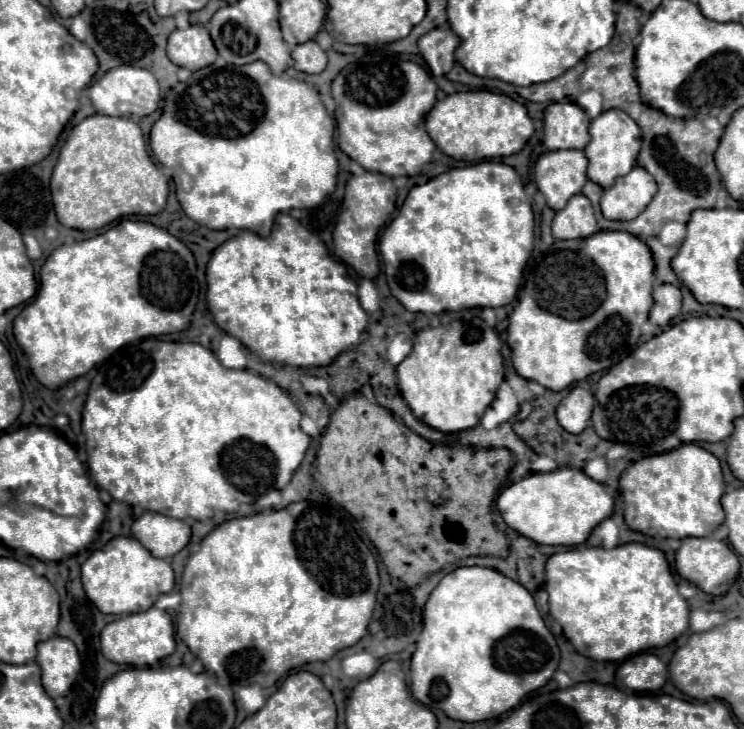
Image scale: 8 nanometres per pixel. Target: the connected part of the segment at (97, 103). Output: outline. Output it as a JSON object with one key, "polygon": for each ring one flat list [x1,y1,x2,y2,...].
{"polygon":[[120,65,110,69,102,79,98,79,96,83,92,83,88,87,88,95,92,105,96,107,96,111,100,115,110,115,110,117,144,117,150,115,158,109,158,101,160,101,160,87,156,77,146,71,146,69,138,69,138,67,130,67,130,65]]}

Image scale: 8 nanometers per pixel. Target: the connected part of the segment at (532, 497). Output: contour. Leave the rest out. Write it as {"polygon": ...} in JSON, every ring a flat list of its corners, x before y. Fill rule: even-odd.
{"polygon":[[560,467,556,471,550,471,550,473,530,473,524,479,512,483,510,487,506,487,500,493,496,505,498,505,498,511,500,511,500,515,508,527,512,527,520,535,524,535,524,537,528,537,540,545,578,545,578,543,586,541,586,537,590,535,590,531,598,523,602,523,604,519,608,519,612,515,614,499,604,489,602,483,590,479,582,469]]}

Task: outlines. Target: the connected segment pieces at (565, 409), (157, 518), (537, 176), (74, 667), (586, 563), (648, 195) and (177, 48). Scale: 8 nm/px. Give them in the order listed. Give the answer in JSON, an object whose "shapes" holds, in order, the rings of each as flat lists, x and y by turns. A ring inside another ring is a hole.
{"shapes":[[[574,387,558,405,556,415,558,423,568,431,568,433,582,433,584,427,590,421,594,407,594,397,588,389,584,387]],[[146,511,134,521,132,535,146,545,154,557,168,559,188,545,192,529,186,521]],[[548,151,534,167,534,181,546,197,548,207,560,211,570,197,578,195,588,181,588,159,584,151]],[[58,635,38,645,36,663,42,667,42,685,52,699,68,693,82,667,74,641]],[[626,543,614,549,582,545,570,551,554,553,546,561,544,589,548,591,550,615,560,623,566,639,580,655,594,661,624,661,634,653,664,647,688,629,690,607,678,593,664,553,642,543]],[[634,167,626,177,620,177,600,199,602,215,606,219,634,219,652,201,658,191,654,177,642,167]],[[190,25,186,29,176,29,168,37,168,57,180,67,198,71,212,65,218,53,210,41,210,33,202,25]]]}

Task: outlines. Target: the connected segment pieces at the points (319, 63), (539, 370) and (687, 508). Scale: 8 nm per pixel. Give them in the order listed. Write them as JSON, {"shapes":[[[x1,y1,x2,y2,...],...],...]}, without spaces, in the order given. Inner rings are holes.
{"shapes":[[[306,41,292,49,294,69,304,73,322,73,326,69,326,53,318,47,316,41]],[[598,231,598,233,594,233,594,237,586,237,586,241,554,241,548,251,544,251,544,253,530,259,530,263,526,267,526,273,524,273,524,287,520,291,520,301,518,301,516,309,510,315,508,345,512,349,514,369,518,371,520,377,524,377,528,381,538,381,546,389,562,391,562,389,586,379,588,375,592,375,596,371,604,371,604,369,614,367,616,363,626,359,638,347,640,327,646,323,650,307,654,303,652,301,652,287,654,287,654,259,652,259,652,253,650,253,646,243,642,243,638,237,634,237,630,233,624,233,624,231]],[[694,443,632,463,620,475,620,491,626,525,650,537,708,537,724,523,720,505,724,495,724,475,720,461]]]}

